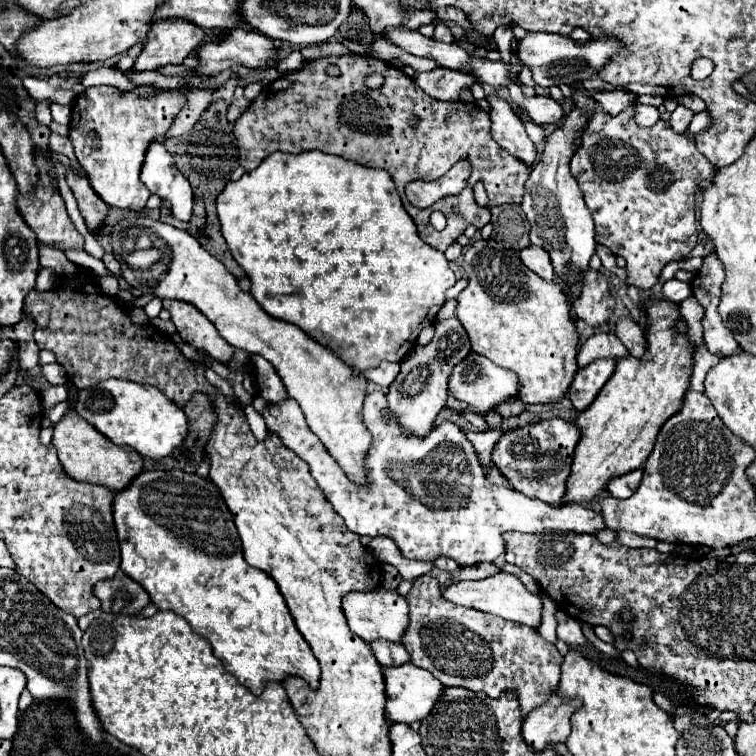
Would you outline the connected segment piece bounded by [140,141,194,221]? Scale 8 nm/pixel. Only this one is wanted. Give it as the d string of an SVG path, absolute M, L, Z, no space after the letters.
M152 141L140 169L140 181L150 193L172 203L172 215L180 221L190 221L192 215L192 189L184 175L176 169L172 155L158 141Z

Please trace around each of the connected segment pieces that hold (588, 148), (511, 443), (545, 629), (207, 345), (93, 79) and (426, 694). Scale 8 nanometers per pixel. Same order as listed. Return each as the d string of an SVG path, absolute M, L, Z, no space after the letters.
M584 91L572 95L572 99L576 107L594 111L570 169L592 213L596 243L606 245L614 255L626 259L628 285L650 289L656 285L664 265L686 259L696 247L698 181L710 179L716 169L696 149L692 137L676 135L666 121L644 129L634 121L634 107L610 117Z
M542 419L540 423L506 431L494 445L492 463L508 479L514 491L558 507L562 505L562 497L566 493L566 479L570 475L572 455L578 439L580 431L574 423L564 419Z
M542 593L542 599L544 599L544 611L542 611L542 623L538 627L538 633L548 639L548 641L556 641L556 619L554 619L554 613L556 613L556 605L554 601Z
M164 299L162 307L170 311L172 323L188 345L206 351L214 361L222 365L234 363L234 347L218 335L216 327L196 307L174 299Z
M96 69L96 71L90 71L82 77L82 85L84 87L96 87L96 85L112 85L120 91L134 91L138 85L134 81L130 81L124 73L116 71L116 69Z
M412 663L398 665L398 667L382 667L384 683L386 683L386 719L392 723L414 723L422 721L434 707L434 703L440 699L440 693L444 691L444 685L438 683L432 673L414 667Z

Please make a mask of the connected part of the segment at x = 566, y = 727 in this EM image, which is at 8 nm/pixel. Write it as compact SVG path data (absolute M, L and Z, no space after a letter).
M552 691L552 699L548 699L540 711L532 711L532 715L524 719L524 741L536 751L546 749L548 745L564 743L570 735L570 717L580 707L582 703L578 699L566 701L558 695L558 691Z

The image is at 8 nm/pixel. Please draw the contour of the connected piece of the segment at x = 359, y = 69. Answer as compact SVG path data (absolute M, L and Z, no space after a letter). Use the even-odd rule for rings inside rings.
M364 55L306 61L300 71L288 73L266 85L250 107L234 121L234 135L238 139L240 165L246 171L256 169L264 157L276 151L304 153L312 149L334 153L366 167L386 169L394 179L406 213L418 227L420 239L438 251L446 251L464 233L468 223L480 231L490 221L490 209L478 207L472 197L474 183L484 183L490 197L490 207L520 203L524 183L530 175L530 167L526 163L510 155L492 139L490 117L476 103L446 103L430 99L398 67ZM330 65L340 69L340 77L330 77L326 73ZM368 73L384 75L384 85L380 89L368 89L362 83ZM412 117L422 119L422 123L410 127L408 121ZM460 159L468 159L472 167L468 187L462 193L444 197L428 209L416 209L410 205L404 195L406 183L418 179L436 181ZM432 211L444 213L448 221L444 231L436 231L430 225Z

